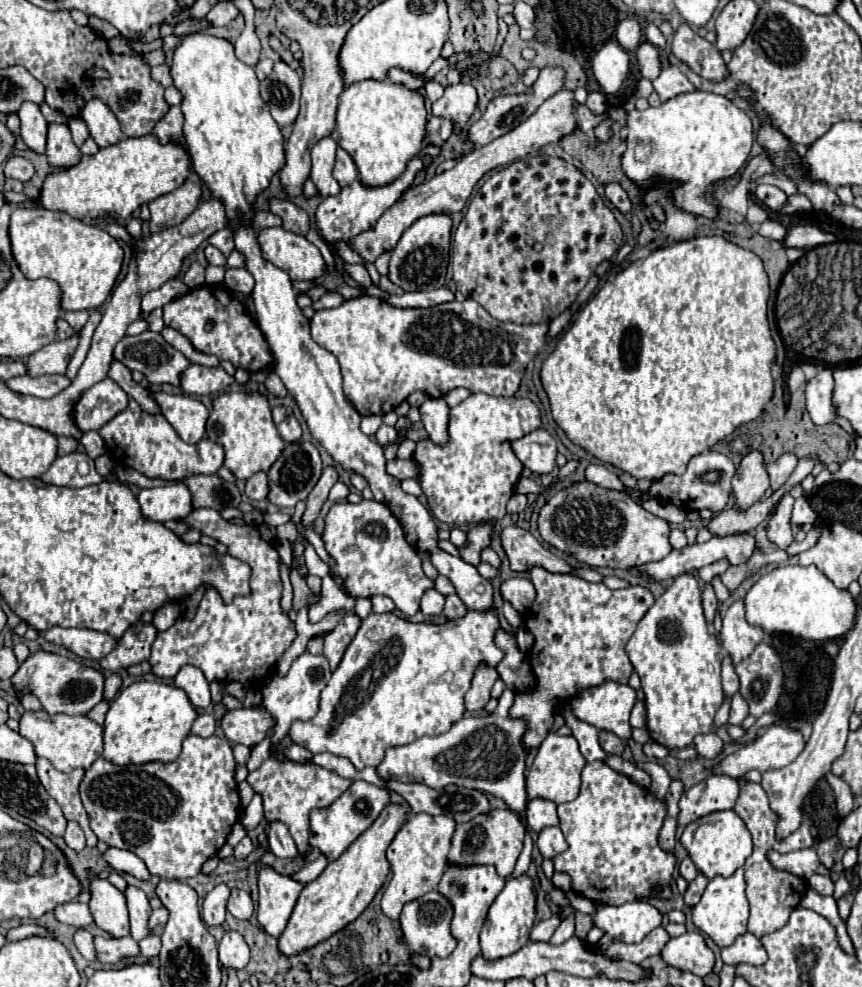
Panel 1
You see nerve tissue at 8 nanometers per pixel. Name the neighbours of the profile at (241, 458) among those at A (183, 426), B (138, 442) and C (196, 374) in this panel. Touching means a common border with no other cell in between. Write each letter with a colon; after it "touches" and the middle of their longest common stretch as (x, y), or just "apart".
A: touches (205, 423)
B: touches (219, 445)
C: touches (220, 392)

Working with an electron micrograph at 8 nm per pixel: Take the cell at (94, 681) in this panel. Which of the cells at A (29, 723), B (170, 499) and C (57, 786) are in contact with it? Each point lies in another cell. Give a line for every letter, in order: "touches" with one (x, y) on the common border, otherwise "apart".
A: touches (63, 713)
B: apart
C: apart

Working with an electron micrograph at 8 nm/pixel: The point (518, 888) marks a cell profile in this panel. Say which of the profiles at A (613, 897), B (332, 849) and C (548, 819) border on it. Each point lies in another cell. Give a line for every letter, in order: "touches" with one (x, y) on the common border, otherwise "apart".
A: apart
B: apart
C: apart

